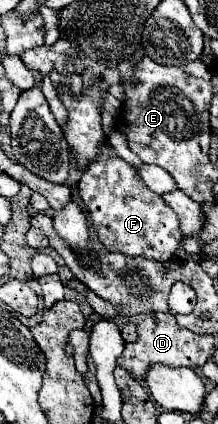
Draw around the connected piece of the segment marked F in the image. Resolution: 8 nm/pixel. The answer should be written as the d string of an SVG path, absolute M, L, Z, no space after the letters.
M107 147L100 148L98 158L82 174L78 188L82 200L86 202L86 210L90 212L88 220L108 252L166 262L178 250L182 242L178 214L174 214L160 194L152 192L142 182L134 166L124 162L120 156L108 155Z

